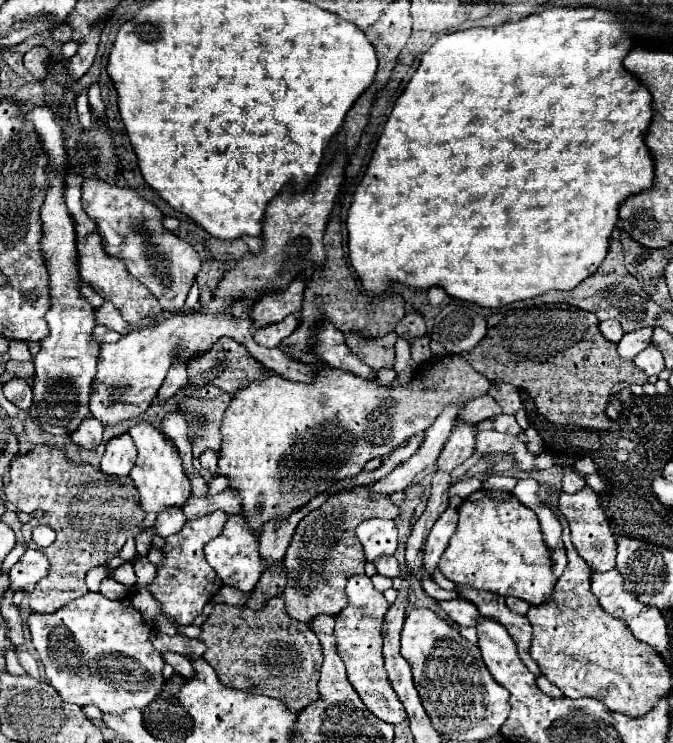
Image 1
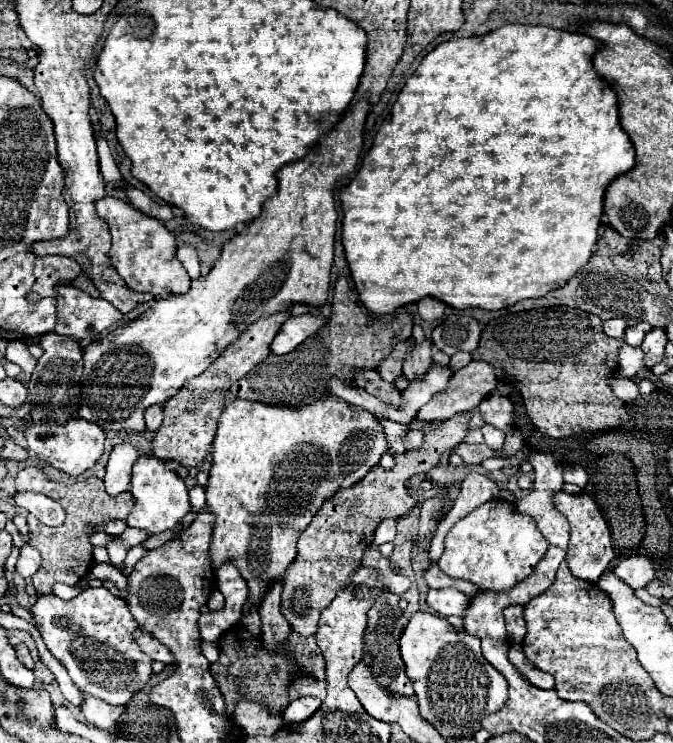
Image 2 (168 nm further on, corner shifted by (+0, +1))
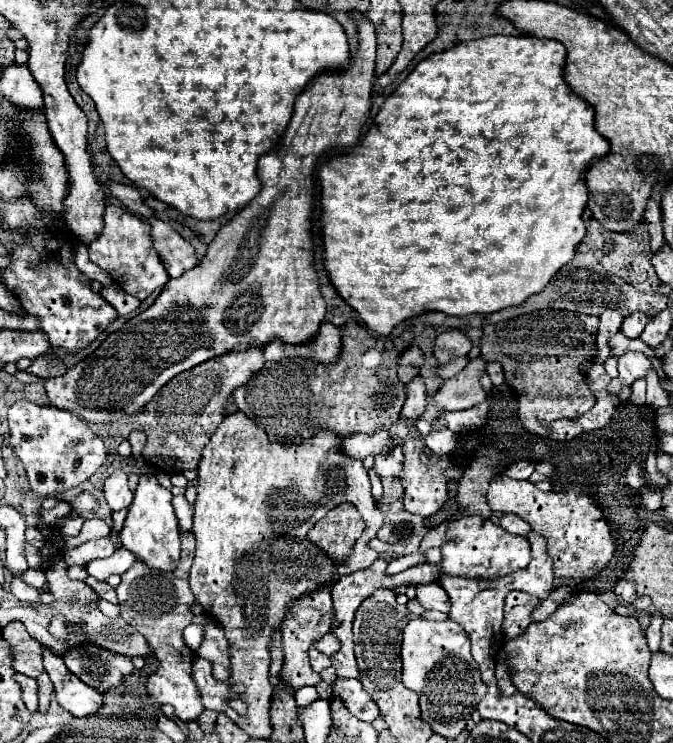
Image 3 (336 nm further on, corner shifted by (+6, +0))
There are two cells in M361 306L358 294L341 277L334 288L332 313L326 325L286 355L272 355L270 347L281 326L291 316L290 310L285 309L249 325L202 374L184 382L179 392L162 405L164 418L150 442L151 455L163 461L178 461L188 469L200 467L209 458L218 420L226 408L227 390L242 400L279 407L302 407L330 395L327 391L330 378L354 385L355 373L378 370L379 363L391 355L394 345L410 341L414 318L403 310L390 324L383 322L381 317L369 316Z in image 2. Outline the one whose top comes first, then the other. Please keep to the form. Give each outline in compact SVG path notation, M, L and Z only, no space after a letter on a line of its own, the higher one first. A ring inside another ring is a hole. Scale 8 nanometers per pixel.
M345 278L338 279L333 292L332 313L326 325L293 352L269 355L254 371L232 383L232 394L236 398L261 401L262 404L302 407L330 395L327 391L330 378L339 378L354 385L355 373L378 370L379 363L391 355L394 345L410 341L414 318L403 310L402 314L393 317L390 324L383 322L381 317L369 316L361 306L353 287L348 286Z
M285 309L269 317L258 319L243 331L239 339L228 346L227 350L202 373L184 382L179 392L162 405L163 421L155 438L150 442L151 455L163 461L178 461L188 469L200 467L209 458L209 451L218 429L218 420L226 408L225 392L231 391L232 383L246 377L272 355L271 343L281 326L291 316Z

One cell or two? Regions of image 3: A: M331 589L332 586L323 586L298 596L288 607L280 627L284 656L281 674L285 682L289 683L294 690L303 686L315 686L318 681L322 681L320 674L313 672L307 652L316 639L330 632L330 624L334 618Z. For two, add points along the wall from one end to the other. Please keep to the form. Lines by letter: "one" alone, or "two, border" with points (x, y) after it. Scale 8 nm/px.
A: one

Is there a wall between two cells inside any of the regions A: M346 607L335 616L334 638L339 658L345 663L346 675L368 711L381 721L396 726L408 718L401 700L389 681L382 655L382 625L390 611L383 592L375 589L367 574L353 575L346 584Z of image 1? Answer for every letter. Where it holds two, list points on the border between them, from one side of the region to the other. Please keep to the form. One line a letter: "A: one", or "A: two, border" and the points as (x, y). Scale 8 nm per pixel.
A: one

